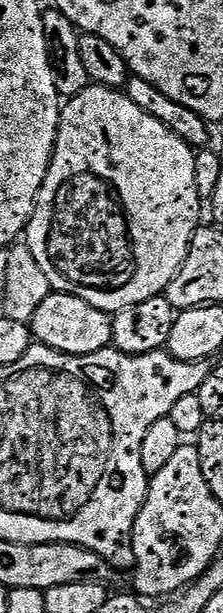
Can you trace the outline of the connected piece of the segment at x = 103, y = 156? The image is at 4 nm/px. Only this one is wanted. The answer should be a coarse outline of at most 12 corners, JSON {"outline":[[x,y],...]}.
{"outline":[[93,83],[61,107],[24,244],[110,315],[162,296],[197,153]]}

